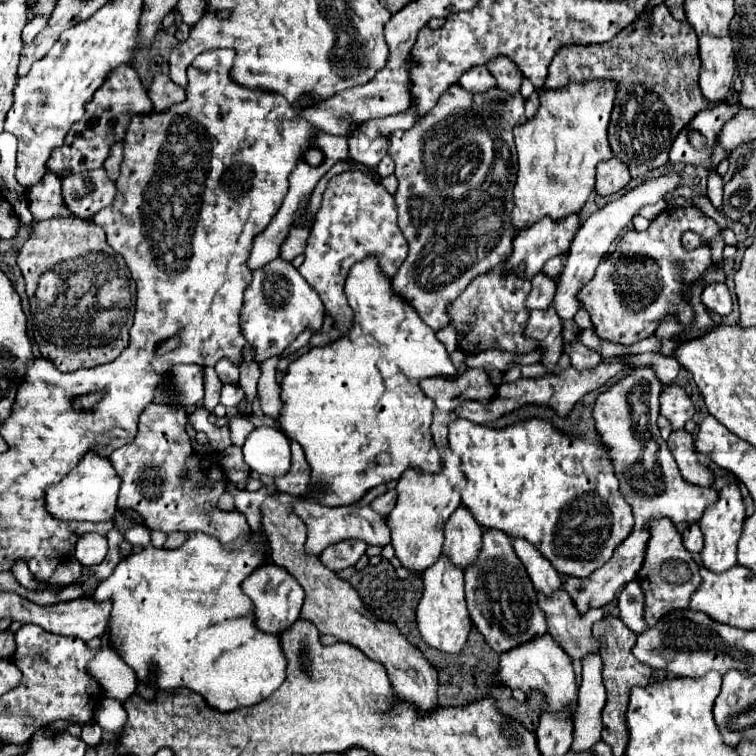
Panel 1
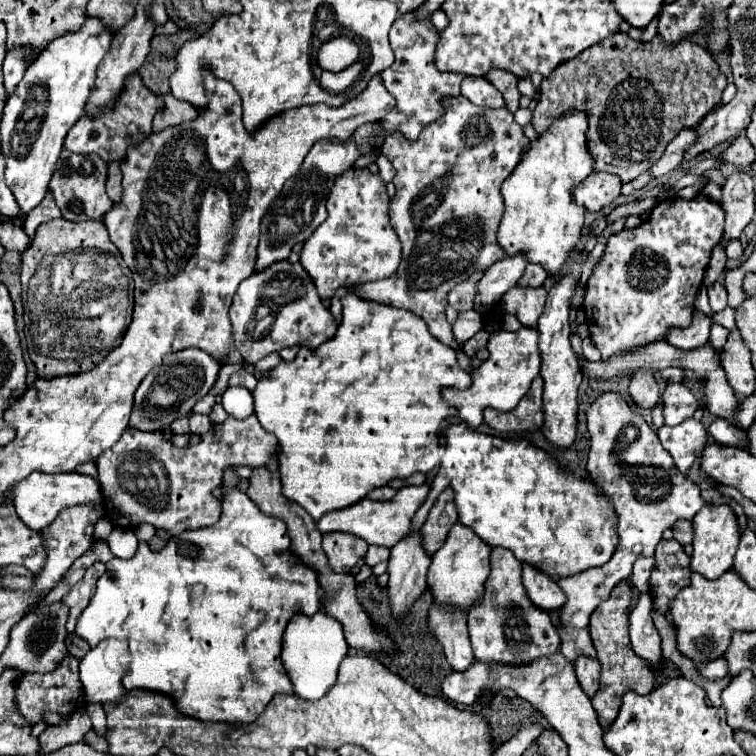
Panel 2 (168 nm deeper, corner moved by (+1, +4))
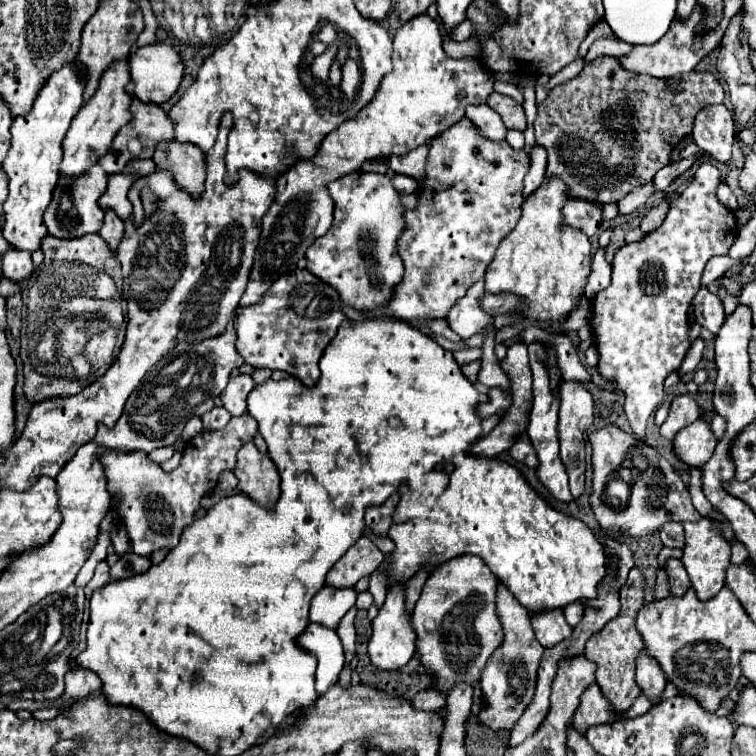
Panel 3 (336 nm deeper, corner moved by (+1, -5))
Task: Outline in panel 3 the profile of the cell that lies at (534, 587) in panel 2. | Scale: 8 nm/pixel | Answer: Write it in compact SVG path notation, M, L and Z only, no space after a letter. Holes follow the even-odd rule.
M548 610L542 614L532 614L532 626L536 632L536 640L544 648L552 648L570 638L572 628L564 620L562 610Z

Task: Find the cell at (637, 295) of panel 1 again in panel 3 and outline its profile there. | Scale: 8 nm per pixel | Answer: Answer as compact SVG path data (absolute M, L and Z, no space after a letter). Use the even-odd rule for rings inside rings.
M702 162L694 174L692 184L682 192L680 198L672 202L670 212L666 214L662 226L646 234L640 242L626 244L616 252L612 262L610 286L594 296L594 312L592 312L590 326L594 330L598 352L600 352L598 370L606 380L616 382L624 390L626 394L624 412L640 444L644 442L646 436L646 420L658 410L658 406L664 400L662 388L666 376L680 368L690 348L688 308L694 294L700 288L704 266L712 256L728 254L738 234L734 212L728 210L716 196L718 184L720 184L720 170L710 162Z

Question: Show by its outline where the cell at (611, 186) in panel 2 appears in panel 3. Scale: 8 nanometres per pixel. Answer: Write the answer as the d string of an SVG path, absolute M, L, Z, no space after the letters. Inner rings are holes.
M570 200L562 208L564 222L582 230L586 236L594 236L602 228L602 208L584 200Z

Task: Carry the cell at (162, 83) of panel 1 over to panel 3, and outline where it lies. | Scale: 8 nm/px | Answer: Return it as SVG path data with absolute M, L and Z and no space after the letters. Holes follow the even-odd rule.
M162 142L156 146L154 158L158 168L166 168L174 174L176 184L192 198L200 198L206 180L204 156L196 146L184 146L180 142Z

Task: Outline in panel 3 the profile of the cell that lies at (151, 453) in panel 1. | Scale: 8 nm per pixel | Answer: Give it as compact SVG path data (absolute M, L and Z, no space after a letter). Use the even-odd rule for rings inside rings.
M242 414L238 418L232 418L220 430L202 430L198 436L194 436L186 444L180 466L174 472L164 472L158 464L150 462L144 452L128 452L128 454L126 452L110 452L110 454L106 454L102 458L102 462L106 466L108 492L114 496L114 506L126 524L128 536L132 540L132 552L146 556L146 554L152 554L160 548L168 548L168 550L174 548L180 542L182 528L194 520L194 512L200 508L200 498L214 490L220 472L234 470L236 452L244 446L244 442L250 442L256 432L258 432L258 424L250 414Z

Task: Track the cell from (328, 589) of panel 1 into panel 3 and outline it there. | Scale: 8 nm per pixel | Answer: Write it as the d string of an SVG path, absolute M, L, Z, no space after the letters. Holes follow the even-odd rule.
M246 442L246 446L238 452L234 474L238 478L238 490L246 492L254 502L274 506L280 498L278 470L266 454L256 450L254 442Z

